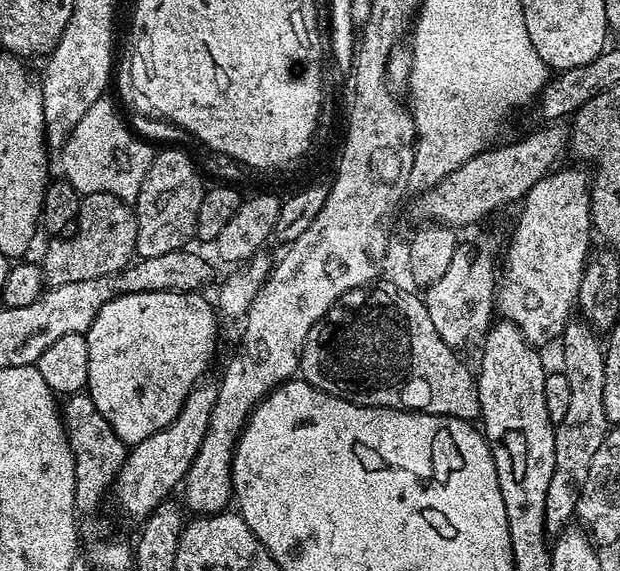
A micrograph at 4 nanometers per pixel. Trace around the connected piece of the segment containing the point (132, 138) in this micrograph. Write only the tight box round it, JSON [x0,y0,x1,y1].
[61,100,153,200]

